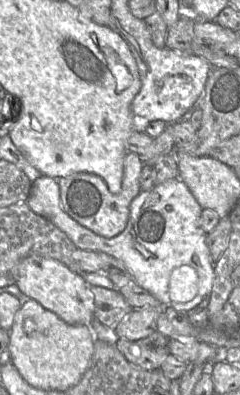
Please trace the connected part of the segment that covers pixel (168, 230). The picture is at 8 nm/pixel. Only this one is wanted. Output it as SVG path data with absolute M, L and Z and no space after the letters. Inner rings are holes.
M42 175L32 182L27 204L33 212L47 218L62 230L75 244L76 249L104 252L122 261L131 273L133 280L157 298L163 307L171 307L176 311L187 313L209 297L212 291L215 281L215 262L207 245L208 234L201 226L203 209L180 178L157 185L152 190L141 192L130 205L126 228L113 238L96 235L72 219L62 209L59 184L51 177Z

